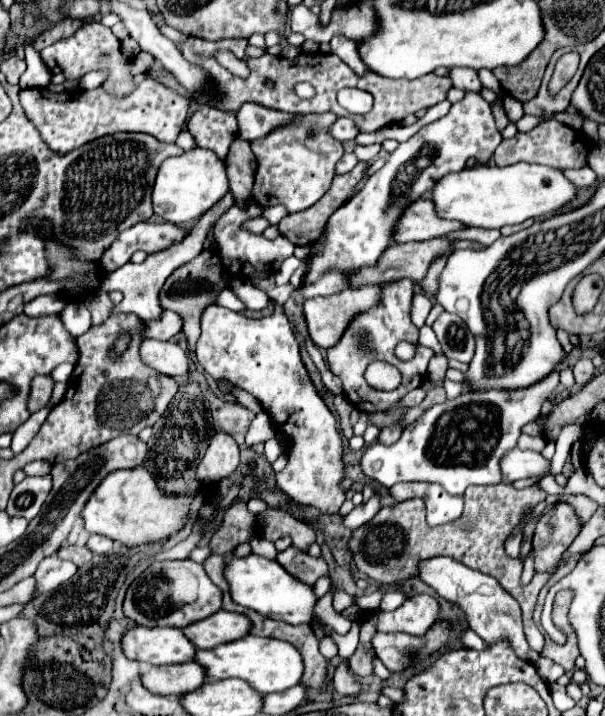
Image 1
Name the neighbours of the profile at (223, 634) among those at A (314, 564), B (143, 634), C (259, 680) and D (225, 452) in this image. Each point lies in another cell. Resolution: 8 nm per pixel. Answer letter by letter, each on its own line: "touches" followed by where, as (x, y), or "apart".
A: apart
B: touches (188, 639)
C: touches (223, 643)
D: apart

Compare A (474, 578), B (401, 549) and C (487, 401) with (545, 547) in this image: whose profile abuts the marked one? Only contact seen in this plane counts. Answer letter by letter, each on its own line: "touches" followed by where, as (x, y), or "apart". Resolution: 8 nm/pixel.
A: apart
B: touches (543, 572)
C: apart

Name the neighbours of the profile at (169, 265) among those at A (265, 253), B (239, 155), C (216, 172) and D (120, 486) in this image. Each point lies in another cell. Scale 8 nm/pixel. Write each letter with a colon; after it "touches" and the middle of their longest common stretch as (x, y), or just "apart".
A: touches (223, 214)
B: touches (233, 197)
C: touches (209, 208)
D: apart

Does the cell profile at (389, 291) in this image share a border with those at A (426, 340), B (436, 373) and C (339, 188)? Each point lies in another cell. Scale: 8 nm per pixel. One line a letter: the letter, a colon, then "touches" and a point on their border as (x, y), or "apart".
A: touches (424, 345)
B: touches (427, 366)
C: apart

